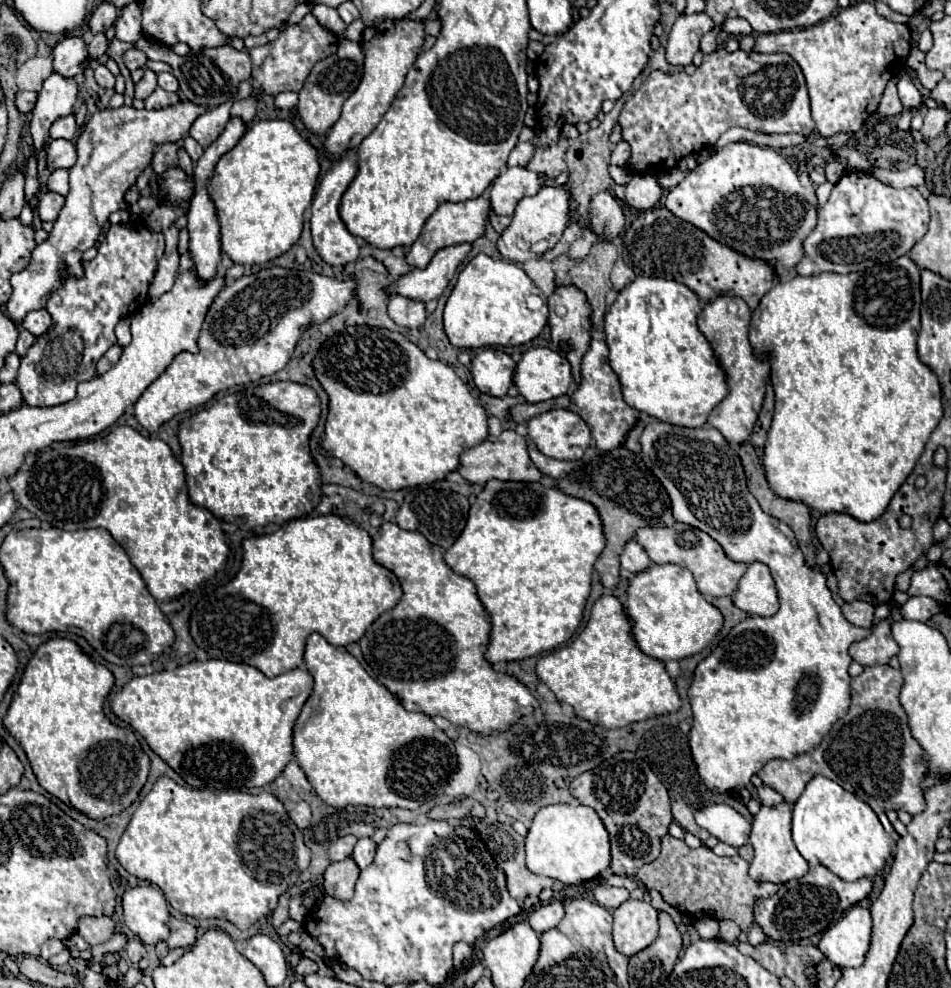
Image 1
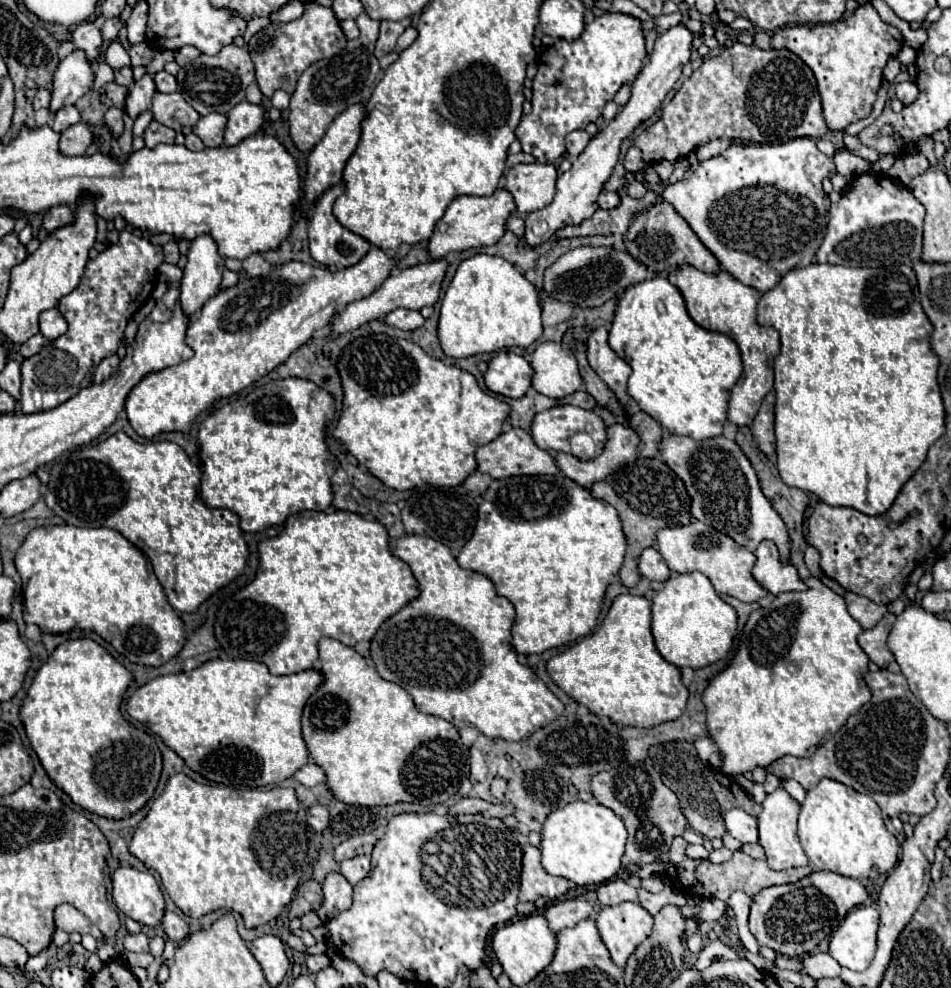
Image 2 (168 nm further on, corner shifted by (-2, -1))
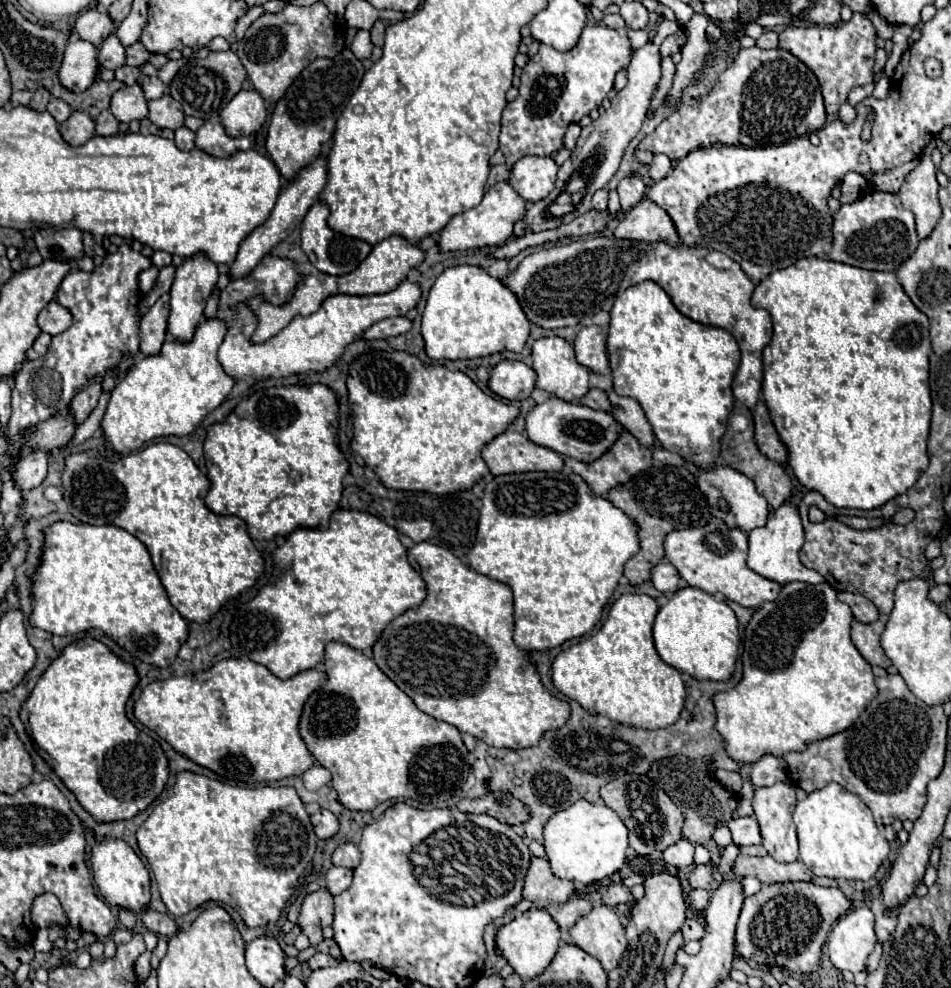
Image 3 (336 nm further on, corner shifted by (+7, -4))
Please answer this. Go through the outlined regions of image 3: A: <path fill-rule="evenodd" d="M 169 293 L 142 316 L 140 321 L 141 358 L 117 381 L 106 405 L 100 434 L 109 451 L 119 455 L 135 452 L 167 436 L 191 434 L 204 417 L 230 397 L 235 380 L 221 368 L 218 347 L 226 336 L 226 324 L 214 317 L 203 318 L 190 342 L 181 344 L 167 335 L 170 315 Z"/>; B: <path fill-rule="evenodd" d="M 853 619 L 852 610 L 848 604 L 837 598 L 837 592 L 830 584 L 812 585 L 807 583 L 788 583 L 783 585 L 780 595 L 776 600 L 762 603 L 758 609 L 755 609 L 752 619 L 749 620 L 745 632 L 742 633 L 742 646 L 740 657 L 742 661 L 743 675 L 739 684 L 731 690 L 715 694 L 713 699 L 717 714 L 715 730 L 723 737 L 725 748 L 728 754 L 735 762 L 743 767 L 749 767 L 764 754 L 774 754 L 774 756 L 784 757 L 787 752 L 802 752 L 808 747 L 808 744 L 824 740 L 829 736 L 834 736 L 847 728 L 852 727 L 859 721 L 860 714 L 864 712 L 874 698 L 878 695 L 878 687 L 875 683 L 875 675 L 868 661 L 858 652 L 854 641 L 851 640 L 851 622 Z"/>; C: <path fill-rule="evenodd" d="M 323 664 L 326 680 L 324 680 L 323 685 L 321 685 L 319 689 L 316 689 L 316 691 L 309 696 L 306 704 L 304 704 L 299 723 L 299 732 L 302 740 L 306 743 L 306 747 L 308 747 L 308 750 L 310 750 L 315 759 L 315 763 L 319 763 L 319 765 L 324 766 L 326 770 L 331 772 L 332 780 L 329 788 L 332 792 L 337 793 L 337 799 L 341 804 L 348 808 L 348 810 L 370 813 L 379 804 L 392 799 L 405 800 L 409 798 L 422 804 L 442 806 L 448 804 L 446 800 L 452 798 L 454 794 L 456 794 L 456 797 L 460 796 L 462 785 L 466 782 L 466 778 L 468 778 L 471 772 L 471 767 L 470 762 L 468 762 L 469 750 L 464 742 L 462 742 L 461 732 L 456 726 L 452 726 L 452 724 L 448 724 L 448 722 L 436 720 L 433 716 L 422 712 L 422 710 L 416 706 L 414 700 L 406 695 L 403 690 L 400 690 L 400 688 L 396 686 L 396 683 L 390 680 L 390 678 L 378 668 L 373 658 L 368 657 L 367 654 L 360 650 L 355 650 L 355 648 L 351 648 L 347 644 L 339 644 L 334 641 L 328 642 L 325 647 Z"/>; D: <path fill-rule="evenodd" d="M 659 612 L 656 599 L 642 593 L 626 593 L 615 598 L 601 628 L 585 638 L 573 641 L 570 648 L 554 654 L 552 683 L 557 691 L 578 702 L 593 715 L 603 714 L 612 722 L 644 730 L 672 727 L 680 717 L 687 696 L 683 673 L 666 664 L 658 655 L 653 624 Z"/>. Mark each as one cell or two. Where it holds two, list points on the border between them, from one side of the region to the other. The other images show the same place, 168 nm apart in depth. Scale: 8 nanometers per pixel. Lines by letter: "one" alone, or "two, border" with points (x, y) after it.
A: two, border (168, 336), (158, 351), (152, 355), (142, 355)
B: one
C: one
D: one

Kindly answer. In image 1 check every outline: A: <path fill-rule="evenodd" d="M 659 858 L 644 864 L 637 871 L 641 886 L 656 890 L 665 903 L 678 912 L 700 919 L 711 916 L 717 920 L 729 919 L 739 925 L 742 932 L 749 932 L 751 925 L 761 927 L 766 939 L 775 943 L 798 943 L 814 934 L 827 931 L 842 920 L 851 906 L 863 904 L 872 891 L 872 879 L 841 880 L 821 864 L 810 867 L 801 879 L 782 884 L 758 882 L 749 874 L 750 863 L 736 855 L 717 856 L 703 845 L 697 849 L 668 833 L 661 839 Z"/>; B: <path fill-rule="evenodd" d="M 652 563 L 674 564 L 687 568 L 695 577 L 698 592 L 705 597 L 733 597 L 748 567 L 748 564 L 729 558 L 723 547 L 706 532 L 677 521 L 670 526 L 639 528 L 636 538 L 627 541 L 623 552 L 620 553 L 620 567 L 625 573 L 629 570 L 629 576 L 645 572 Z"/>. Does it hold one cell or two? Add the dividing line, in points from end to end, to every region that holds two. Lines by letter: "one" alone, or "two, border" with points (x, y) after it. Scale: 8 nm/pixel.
A: two, border (782, 884), (772, 895), (762, 897), (754, 904), (752, 912), (754, 924)
B: two, border (635, 539), (645, 551), (652, 562)

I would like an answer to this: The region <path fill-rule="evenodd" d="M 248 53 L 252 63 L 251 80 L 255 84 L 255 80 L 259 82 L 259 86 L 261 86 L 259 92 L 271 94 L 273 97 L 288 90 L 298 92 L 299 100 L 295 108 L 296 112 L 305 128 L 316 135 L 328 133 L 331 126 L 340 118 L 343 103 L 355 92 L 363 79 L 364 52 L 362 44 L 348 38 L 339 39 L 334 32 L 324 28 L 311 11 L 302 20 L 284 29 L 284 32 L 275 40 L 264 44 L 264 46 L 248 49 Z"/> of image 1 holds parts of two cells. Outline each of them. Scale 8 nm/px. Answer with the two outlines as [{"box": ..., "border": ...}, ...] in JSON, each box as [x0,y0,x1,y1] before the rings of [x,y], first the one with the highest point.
[{"box":[248,11,339,97],"border":[[[309,11],[302,20],[284,29],[284,32],[272,42],[248,49],[252,63],[251,80],[255,84],[255,80],[259,82],[261,86],[259,92],[271,94],[273,97],[288,90],[299,93],[313,66],[319,60],[334,54],[339,41],[339,37],[331,30],[324,28],[317,21],[317,17]]]},{"box":[296,38,364,135],"border":[[[348,38],[340,39],[338,48],[327,58],[319,60],[309,76],[307,76],[303,88],[299,91],[299,100],[296,112],[303,121],[305,128],[316,135],[326,135],[337,119],[340,118],[343,103],[355,92],[364,73],[364,52],[360,42],[354,42]]]}]

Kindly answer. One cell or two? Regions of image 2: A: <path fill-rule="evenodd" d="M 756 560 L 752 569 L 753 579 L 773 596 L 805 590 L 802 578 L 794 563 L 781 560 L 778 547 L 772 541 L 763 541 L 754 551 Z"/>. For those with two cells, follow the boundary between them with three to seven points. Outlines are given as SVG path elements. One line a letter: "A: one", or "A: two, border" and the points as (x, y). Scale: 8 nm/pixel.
A: one

